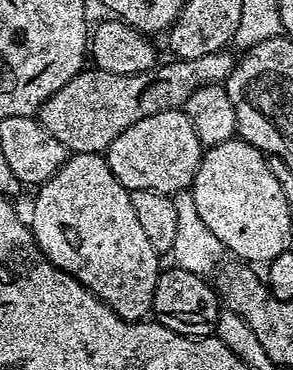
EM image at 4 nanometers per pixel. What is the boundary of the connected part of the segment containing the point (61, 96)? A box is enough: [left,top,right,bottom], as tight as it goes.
[37,49,236,154]

